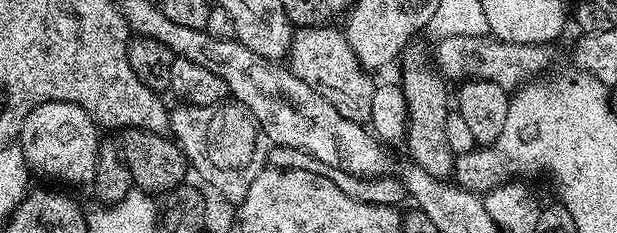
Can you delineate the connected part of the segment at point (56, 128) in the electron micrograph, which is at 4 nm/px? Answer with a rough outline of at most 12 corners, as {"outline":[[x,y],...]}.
{"outline":[[42,102],[17,145],[28,170],[92,184],[101,131],[73,102]]}

